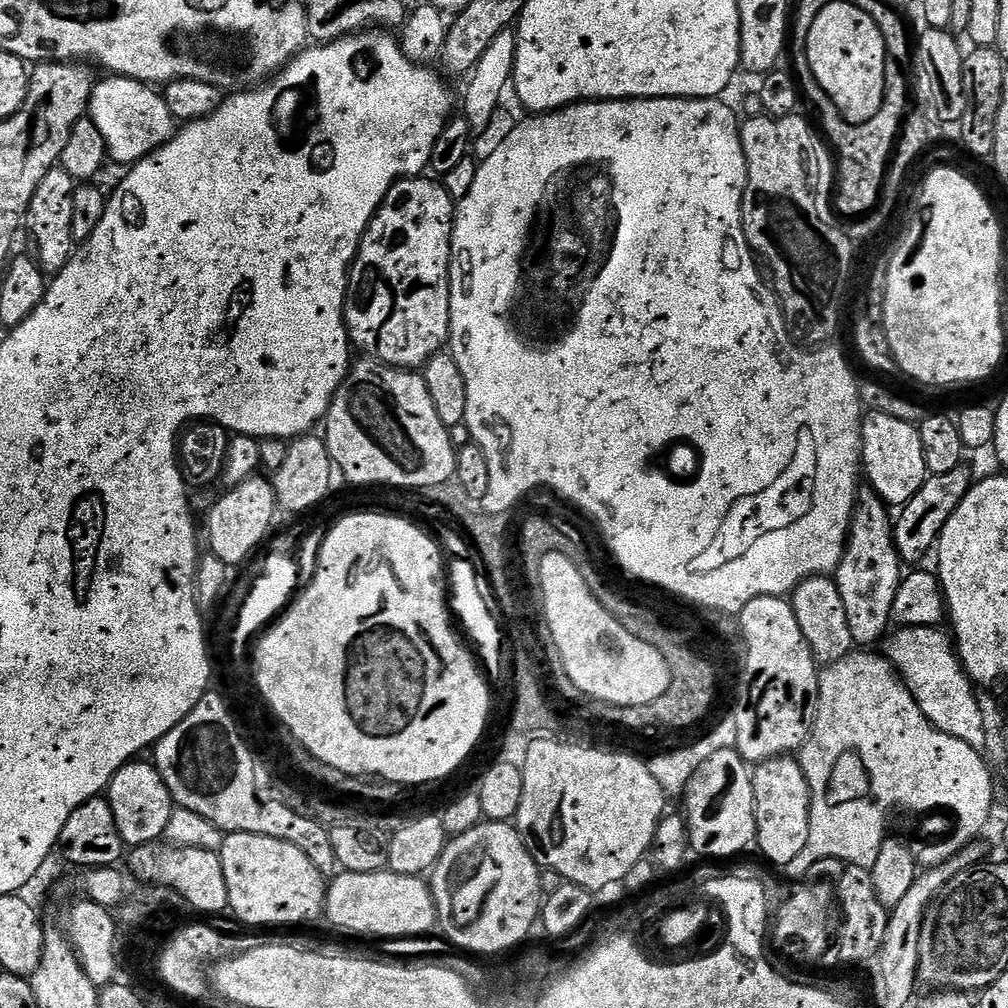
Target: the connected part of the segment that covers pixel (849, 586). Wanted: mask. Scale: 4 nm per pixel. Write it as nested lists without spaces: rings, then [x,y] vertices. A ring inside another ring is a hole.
[[[871,487],[859,489],[848,544],[840,565],[834,570],[838,594],[842,594],[842,602],[846,605],[846,622],[850,622],[850,634],[856,646],[879,645],[889,631],[888,624],[893,623],[894,594],[898,594],[902,579],[902,561],[896,549],[894,516],[888,512],[891,512],[889,505]]]

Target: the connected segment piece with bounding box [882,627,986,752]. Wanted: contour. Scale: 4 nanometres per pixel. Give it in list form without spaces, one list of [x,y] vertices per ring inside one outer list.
[[[899,627],[883,641],[883,655],[901,676],[923,716],[936,729],[962,739],[972,749],[985,751],[981,701],[976,698],[975,685],[960,664],[951,637],[942,631],[939,627]]]

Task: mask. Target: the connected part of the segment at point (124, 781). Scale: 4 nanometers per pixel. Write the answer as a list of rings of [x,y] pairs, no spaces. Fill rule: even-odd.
[[[129,762],[122,766],[122,770],[118,770],[118,774],[114,774],[114,778],[109,782],[106,789],[106,798],[110,802],[110,810],[114,810],[114,822],[118,822],[118,834],[122,834],[125,845],[131,846],[132,848],[141,848],[144,844],[155,844],[161,839],[168,831],[168,823],[172,817],[172,810],[174,807],[174,801],[170,790],[166,786],[166,782],[162,778],[162,774],[156,769],[155,763],[148,762],[148,764],[136,764],[140,762]]]

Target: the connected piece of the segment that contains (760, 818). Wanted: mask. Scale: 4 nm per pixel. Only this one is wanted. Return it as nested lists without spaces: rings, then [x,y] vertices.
[[[791,755],[775,756],[755,765],[752,773],[754,786],[754,814],[756,815],[756,844],[772,864],[786,866],[802,854],[806,838],[810,838],[810,786],[799,759]]]

